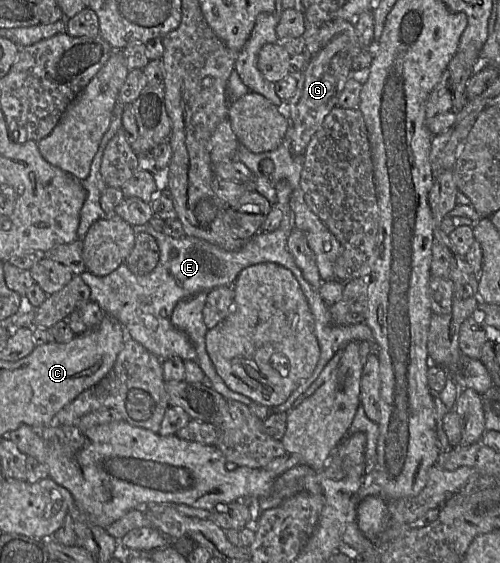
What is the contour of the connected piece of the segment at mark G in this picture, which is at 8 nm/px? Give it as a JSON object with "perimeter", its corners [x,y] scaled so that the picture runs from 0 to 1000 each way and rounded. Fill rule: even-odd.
{"perimeter":[[[672,34],[648,41],[632,60],[610,73],[610,108],[592,162],[574,179],[586,245],[580,270],[586,277],[608,275],[624,242],[642,226],[652,206],[670,192],[698,137],[706,107],[726,91],[708,41]]]}

